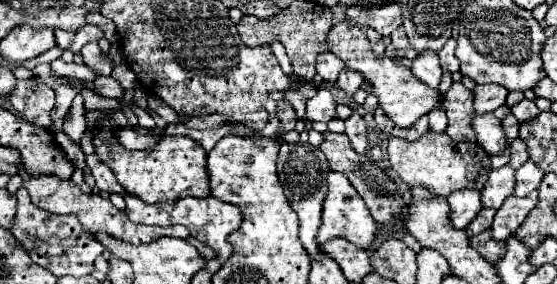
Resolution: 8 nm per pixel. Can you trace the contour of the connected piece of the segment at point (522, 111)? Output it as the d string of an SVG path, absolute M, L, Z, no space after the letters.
M522 100L522 102L518 102L518 104L514 104L512 108L512 114L518 118L518 122L524 122L524 120L528 120L528 118L536 118L536 114L540 112L538 108L536 108L536 104L532 102L532 100Z

